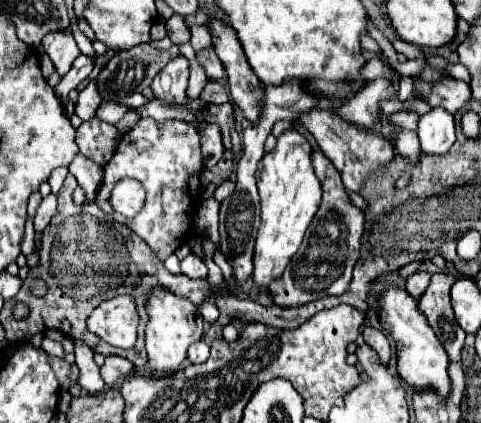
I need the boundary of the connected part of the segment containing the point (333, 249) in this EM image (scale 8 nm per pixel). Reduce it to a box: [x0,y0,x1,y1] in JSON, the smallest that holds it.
[268,151,362,307]

